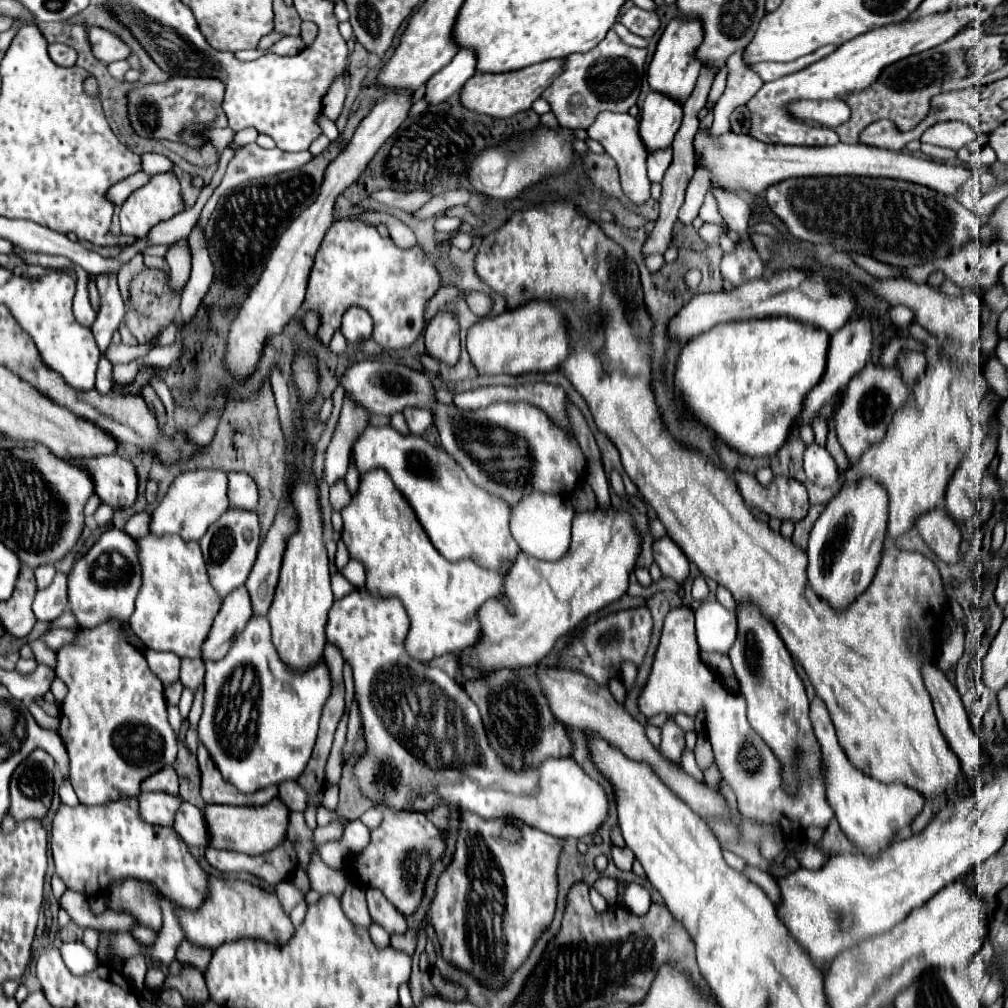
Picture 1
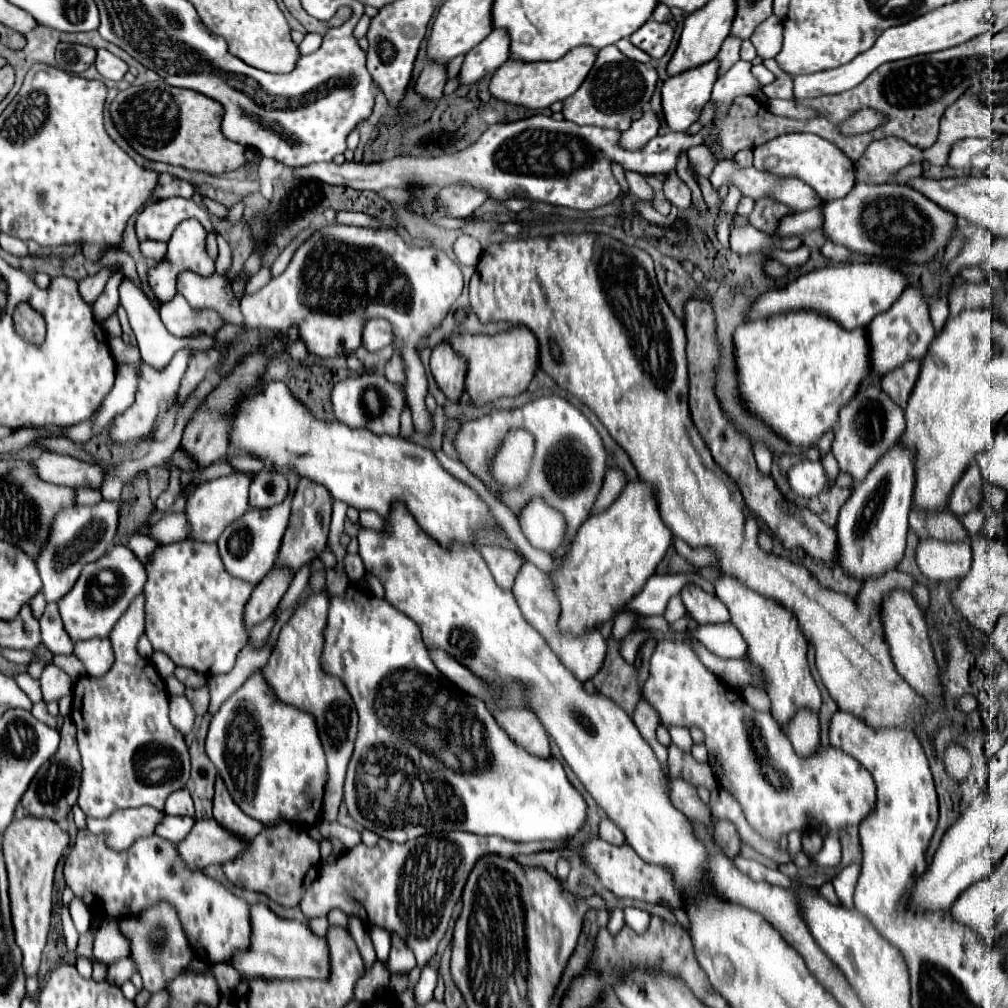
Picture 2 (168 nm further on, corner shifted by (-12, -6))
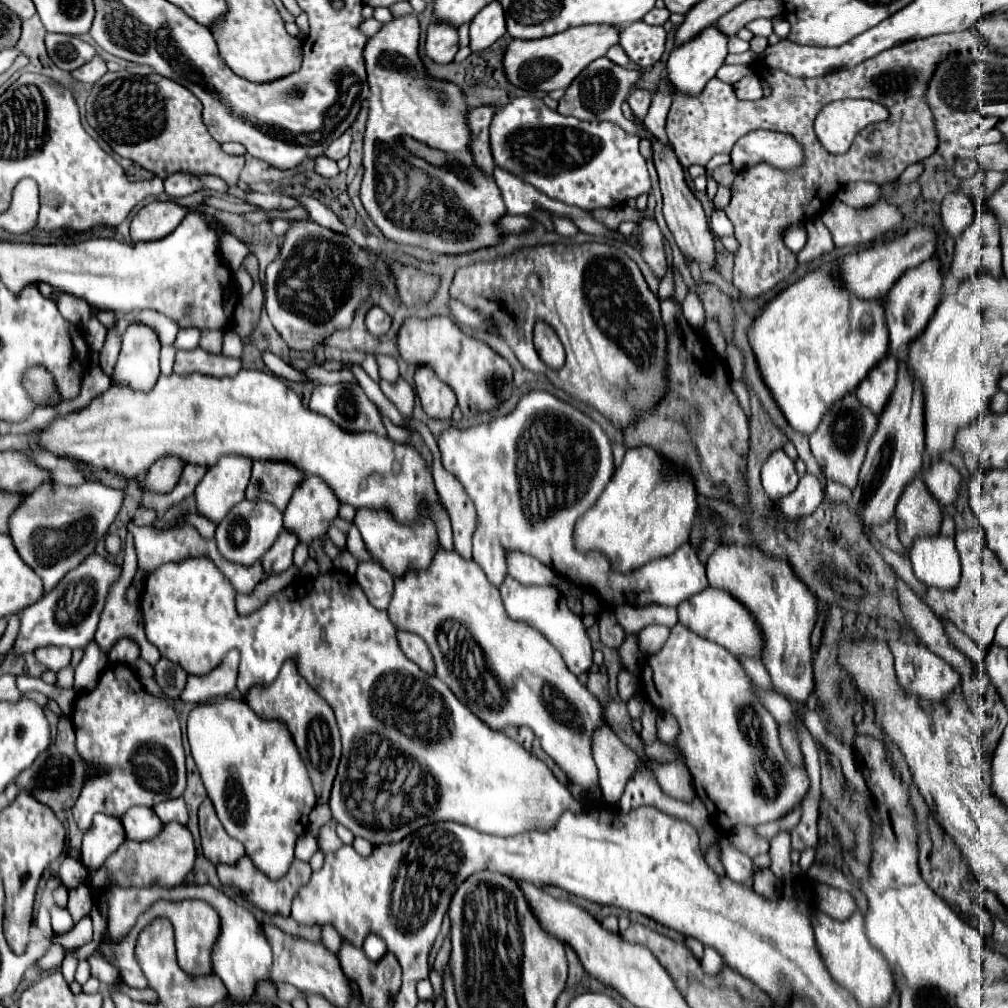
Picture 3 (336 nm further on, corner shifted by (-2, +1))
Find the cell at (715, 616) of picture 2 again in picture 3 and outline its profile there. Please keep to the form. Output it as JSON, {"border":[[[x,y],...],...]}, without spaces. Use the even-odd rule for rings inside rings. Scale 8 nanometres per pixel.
{"border":[[[706,588],[706,592],[698,592],[698,596],[690,596],[690,600],[686,600],[678,606],[678,620],[686,628],[696,632],[698,636],[704,636],[716,644],[722,644],[734,656],[748,654],[748,656],[760,658],[762,636],[760,636],[758,624],[748,614],[748,610],[724,590]]]}

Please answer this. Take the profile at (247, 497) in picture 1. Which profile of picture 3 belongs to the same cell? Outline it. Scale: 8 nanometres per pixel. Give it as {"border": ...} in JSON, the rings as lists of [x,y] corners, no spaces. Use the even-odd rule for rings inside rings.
{"border":[[[254,460],[246,498],[268,500],[282,512],[292,496],[292,490],[302,482],[302,476],[304,474],[288,462]]]}

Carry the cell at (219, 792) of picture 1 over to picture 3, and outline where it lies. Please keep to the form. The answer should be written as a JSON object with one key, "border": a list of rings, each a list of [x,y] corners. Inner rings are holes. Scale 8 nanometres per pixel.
{"border":[[[210,798],[202,802],[198,818],[200,818],[202,852],[212,864],[234,864],[238,862],[238,858],[246,854],[242,844],[232,836],[228,836],[228,832],[222,828],[222,822],[214,812],[214,804],[210,804]]]}

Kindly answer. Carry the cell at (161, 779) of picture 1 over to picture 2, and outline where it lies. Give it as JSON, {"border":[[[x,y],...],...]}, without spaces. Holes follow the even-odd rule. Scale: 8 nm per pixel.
{"border":[[[188,789],[176,791],[176,795],[170,795],[166,801],[166,815],[188,815],[194,817],[194,803],[188,795]]]}

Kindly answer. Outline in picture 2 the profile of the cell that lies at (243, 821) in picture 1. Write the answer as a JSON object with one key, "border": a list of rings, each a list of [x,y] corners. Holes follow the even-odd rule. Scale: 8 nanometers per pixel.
{"border":[[[214,819],[196,821],[184,841],[176,845],[180,859],[190,871],[204,871],[208,865],[222,865],[236,859],[246,843],[236,843],[228,831],[216,827]]]}

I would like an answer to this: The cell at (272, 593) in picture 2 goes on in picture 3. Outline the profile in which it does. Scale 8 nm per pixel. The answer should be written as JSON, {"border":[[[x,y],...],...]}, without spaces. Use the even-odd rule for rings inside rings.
{"border":[[[280,532],[272,548],[262,556],[262,568],[264,574],[282,574],[292,566],[292,552],[296,548],[298,540],[290,536],[290,532]]]}

